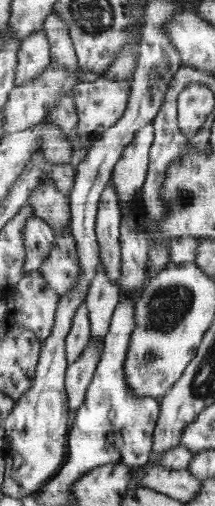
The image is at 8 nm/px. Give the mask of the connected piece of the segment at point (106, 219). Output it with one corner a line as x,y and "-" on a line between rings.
112,182
104,189
100,199
96,234
100,246
100,259
106,265
106,272
111,281
121,286
122,249
120,228
124,215
116,185

